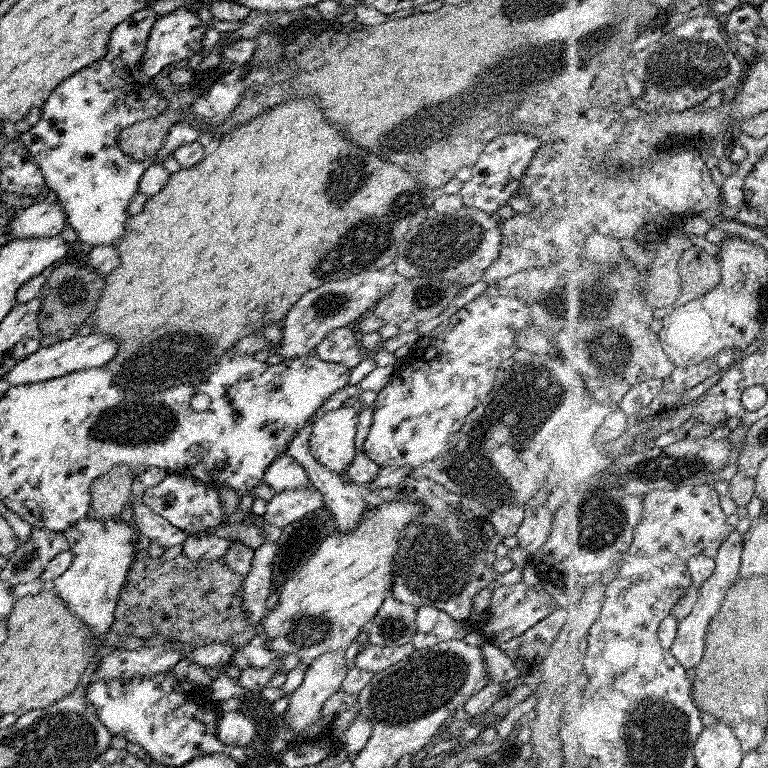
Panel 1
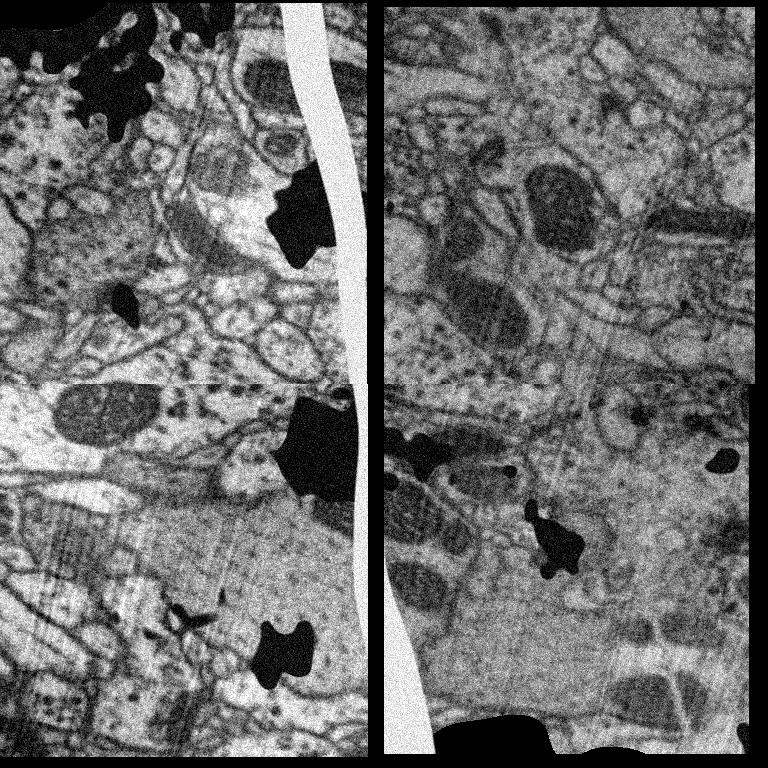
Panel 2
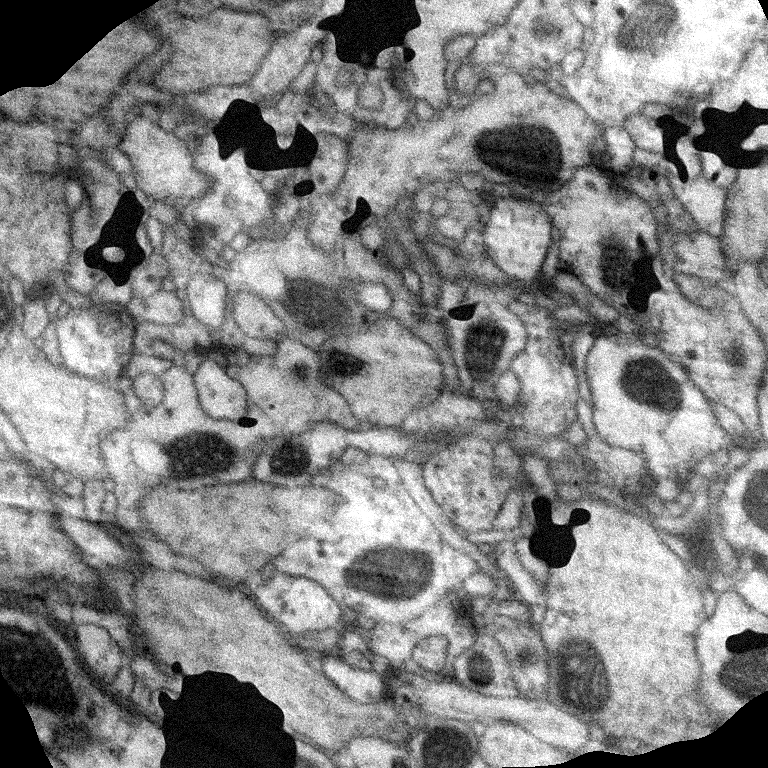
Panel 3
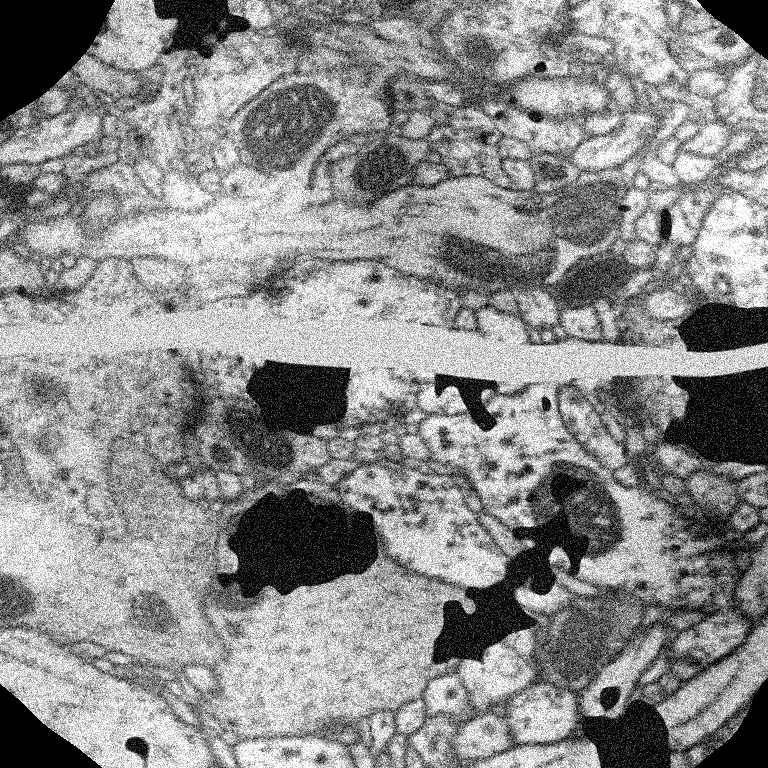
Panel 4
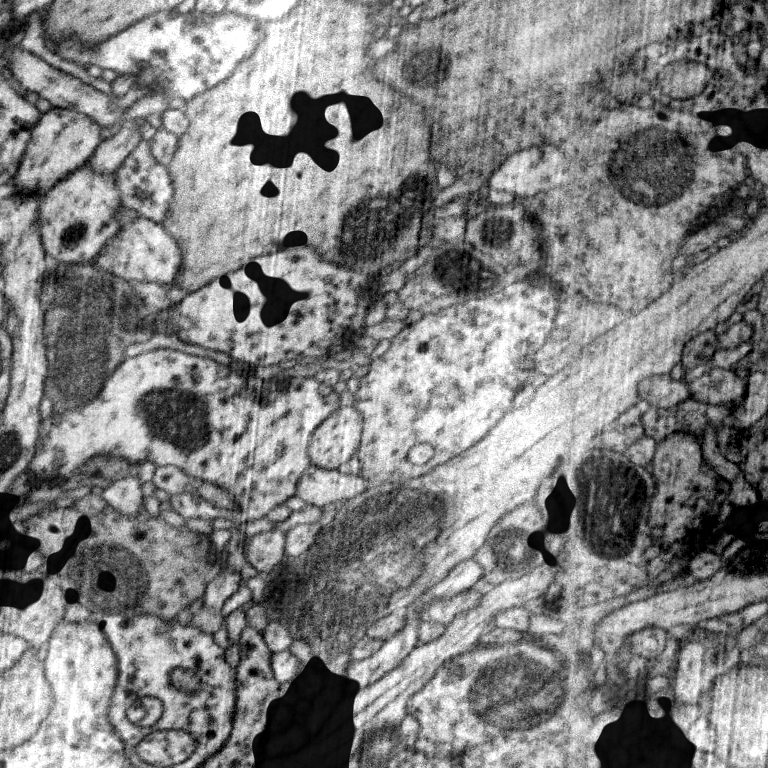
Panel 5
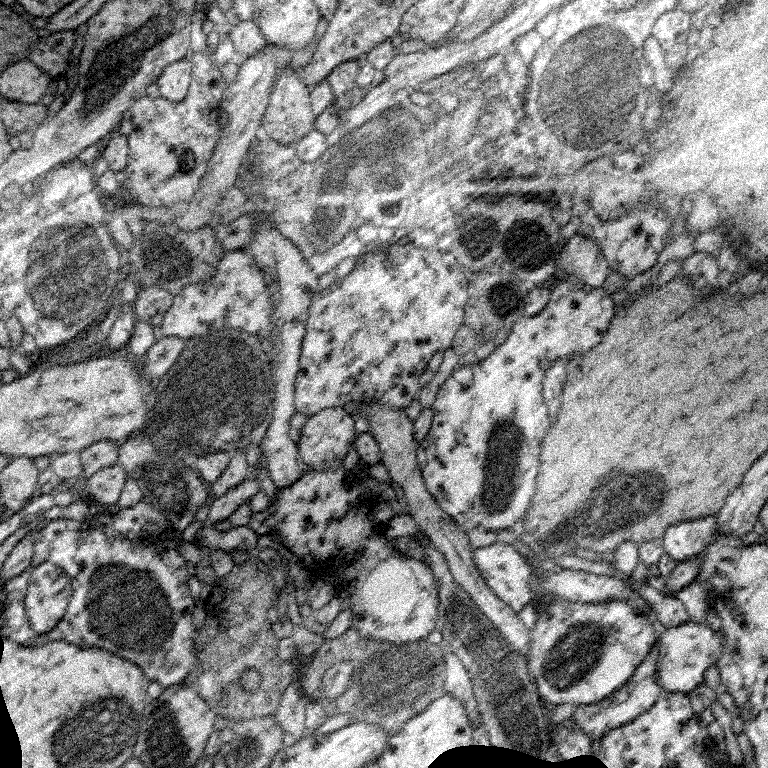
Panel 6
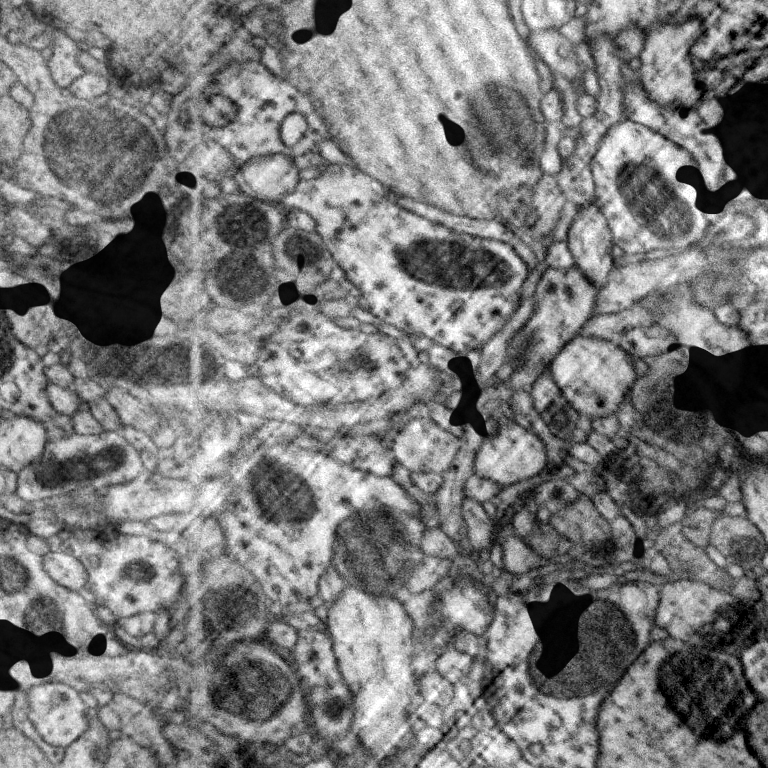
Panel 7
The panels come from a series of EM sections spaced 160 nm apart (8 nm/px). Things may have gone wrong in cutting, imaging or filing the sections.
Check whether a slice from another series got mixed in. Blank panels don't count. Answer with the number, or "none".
3

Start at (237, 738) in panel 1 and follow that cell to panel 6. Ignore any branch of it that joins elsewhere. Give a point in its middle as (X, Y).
(16, 484)

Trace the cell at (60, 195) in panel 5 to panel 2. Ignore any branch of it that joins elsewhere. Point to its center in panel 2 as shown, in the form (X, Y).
(66, 603)

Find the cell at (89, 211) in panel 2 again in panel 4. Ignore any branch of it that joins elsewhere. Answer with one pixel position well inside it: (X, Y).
(667, 304)

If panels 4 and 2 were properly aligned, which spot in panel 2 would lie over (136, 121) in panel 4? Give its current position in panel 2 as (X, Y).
(708, 260)

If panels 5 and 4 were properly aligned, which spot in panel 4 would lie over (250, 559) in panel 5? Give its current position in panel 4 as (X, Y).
(598, 319)

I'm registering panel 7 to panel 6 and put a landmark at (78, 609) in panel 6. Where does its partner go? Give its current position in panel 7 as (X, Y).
(585, 705)

